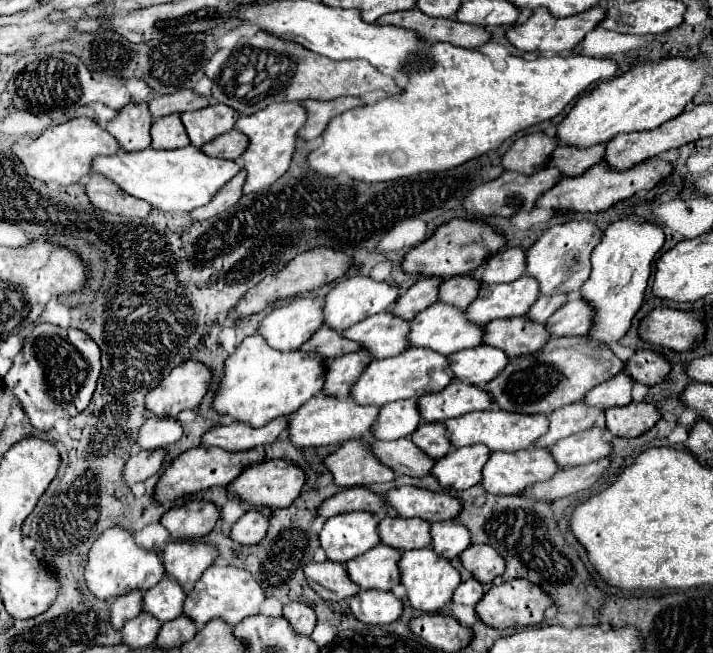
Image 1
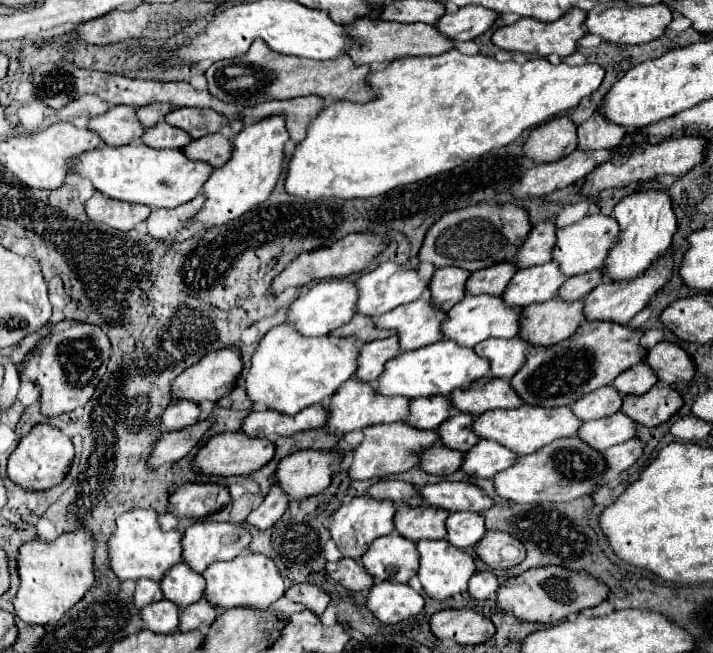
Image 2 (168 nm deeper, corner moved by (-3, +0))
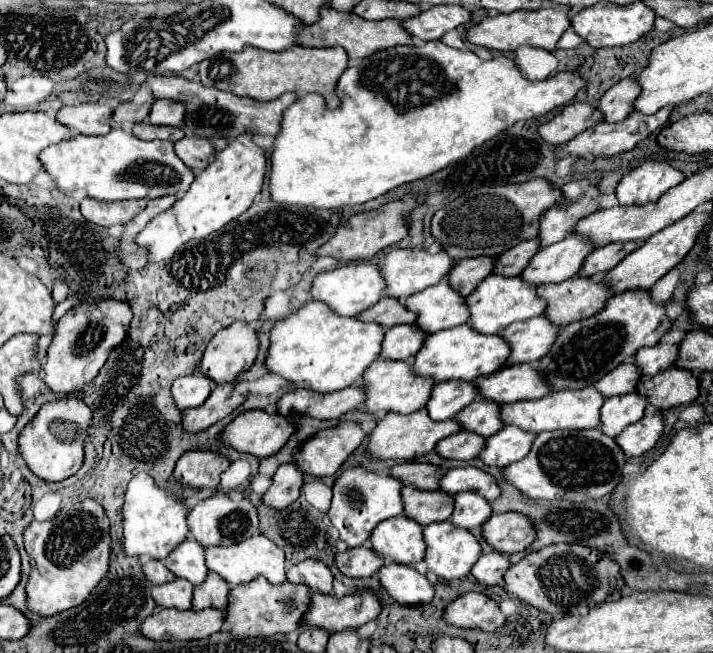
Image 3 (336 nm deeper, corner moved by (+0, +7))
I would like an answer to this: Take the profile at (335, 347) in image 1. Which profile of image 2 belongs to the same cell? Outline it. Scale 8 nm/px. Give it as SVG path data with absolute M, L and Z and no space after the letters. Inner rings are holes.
M357 315L357 317L353 317L351 323L335 329L331 335L337 335L337 337L359 337L363 341L375 341L375 339L383 339L383 337L393 335L393 331L377 329L373 317L369 317L369 315Z

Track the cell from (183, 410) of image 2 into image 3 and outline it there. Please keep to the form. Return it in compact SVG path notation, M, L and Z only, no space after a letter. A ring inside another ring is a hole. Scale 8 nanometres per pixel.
M190 374L184 378L178 378L172 384L172 400L180 410L196 408L206 402L206 398L212 392L214 382L210 378L204 378L200 374Z

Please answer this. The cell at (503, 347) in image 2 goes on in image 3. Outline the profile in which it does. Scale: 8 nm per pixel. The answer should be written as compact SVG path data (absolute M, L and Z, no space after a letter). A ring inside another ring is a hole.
M536 316L506 326L498 336L510 348L508 364L524 364L540 360L550 350L558 330L560 328L554 326L546 316Z

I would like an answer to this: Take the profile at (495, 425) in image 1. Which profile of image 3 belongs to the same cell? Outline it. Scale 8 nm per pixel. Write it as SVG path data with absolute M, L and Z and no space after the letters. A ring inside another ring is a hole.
M582 388L582 390L564 390L564 392L552 392L538 400L524 400L524 402L512 402L500 406L500 418L504 424L516 424L522 430L528 430L532 434L540 434L546 430L566 428L566 430L580 430L580 428L598 428L600 424L600 406L604 398L594 388Z

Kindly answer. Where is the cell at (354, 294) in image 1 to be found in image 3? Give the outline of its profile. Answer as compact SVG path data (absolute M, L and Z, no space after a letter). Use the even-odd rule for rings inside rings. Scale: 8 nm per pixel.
M414 248L414 250L390 250L384 258L384 262L380 264L380 274L386 282L386 290L384 296L396 298L396 300L404 300L432 284L438 284L440 280L446 278L446 274L450 272L450 268L454 266L454 260L440 250L438 254L428 254L422 248Z

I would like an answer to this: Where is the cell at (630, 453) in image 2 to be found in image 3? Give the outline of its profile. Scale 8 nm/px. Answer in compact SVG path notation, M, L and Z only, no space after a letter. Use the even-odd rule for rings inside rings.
M660 412L646 414L640 422L628 426L620 436L616 436L616 442L622 446L628 458L642 456L658 442L658 438L662 436L662 430L664 430L662 414Z

